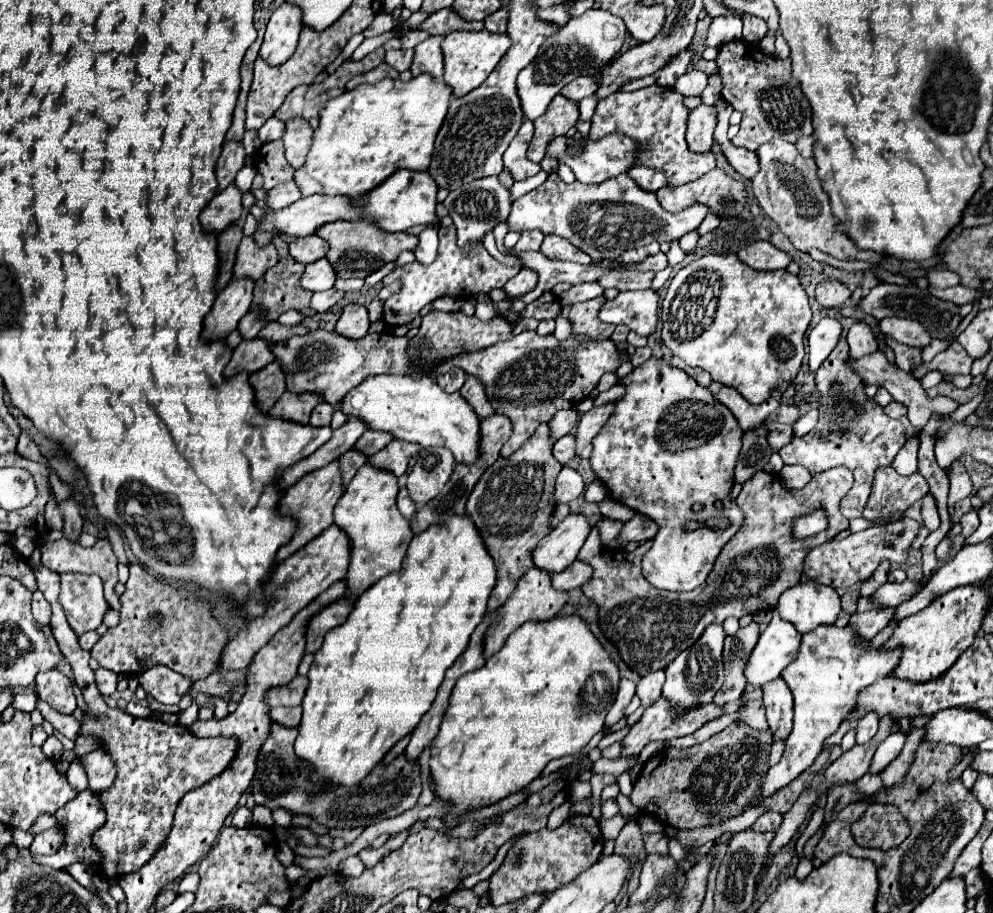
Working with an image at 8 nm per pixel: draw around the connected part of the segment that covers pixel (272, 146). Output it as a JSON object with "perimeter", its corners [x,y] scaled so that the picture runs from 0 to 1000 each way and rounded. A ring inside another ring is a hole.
{"perimeter":[[[282,153],[264,158],[258,171],[258,186],[266,195],[266,208],[274,208],[280,202],[292,199],[298,188],[294,182],[290,182],[286,173],[286,158]]]}

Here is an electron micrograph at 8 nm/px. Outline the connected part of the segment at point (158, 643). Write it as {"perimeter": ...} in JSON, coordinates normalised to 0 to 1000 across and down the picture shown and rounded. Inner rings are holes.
{"perimeter":[[[131,618],[131,633],[121,653],[121,662],[121,683],[109,688],[93,710],[93,721],[97,721],[103,732],[117,738],[137,738],[139,725],[149,721],[153,727],[167,727],[193,745],[207,743],[220,732],[228,692],[220,686],[211,666],[201,655],[193,655],[185,646],[163,640],[155,631],[145,631],[145,624],[139,618]],[[157,670],[165,675],[165,681],[151,683],[149,677]]]}

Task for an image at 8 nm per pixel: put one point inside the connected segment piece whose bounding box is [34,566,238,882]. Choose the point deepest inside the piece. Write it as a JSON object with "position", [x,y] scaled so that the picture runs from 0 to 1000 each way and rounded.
{"position":[157,836]}

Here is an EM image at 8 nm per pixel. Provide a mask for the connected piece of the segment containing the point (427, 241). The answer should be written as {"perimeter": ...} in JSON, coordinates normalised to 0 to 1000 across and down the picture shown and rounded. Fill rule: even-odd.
{"perimeter":[[[428,250],[421,256],[422,265],[419,269],[419,285],[425,289],[433,289],[439,285],[439,274],[441,274],[441,252],[438,250]]]}

